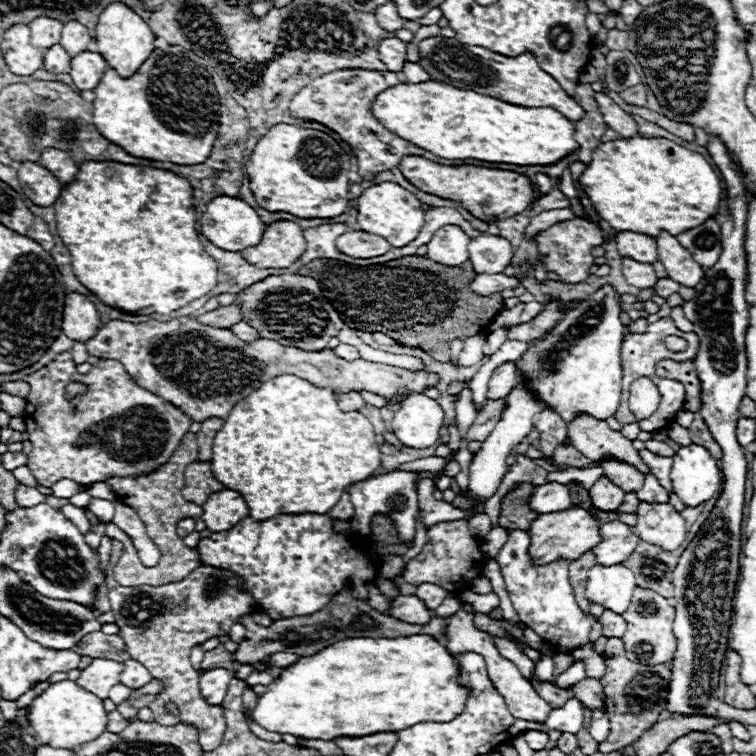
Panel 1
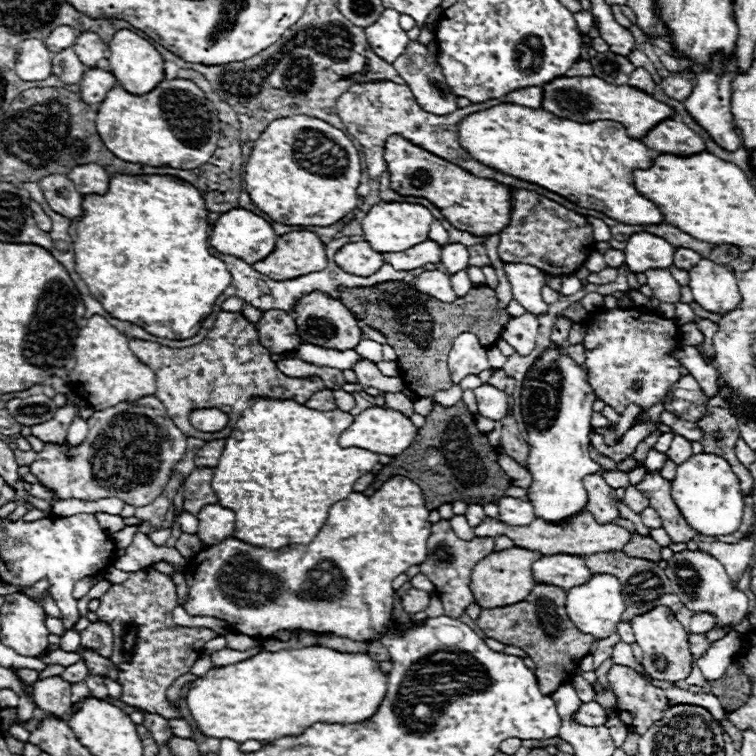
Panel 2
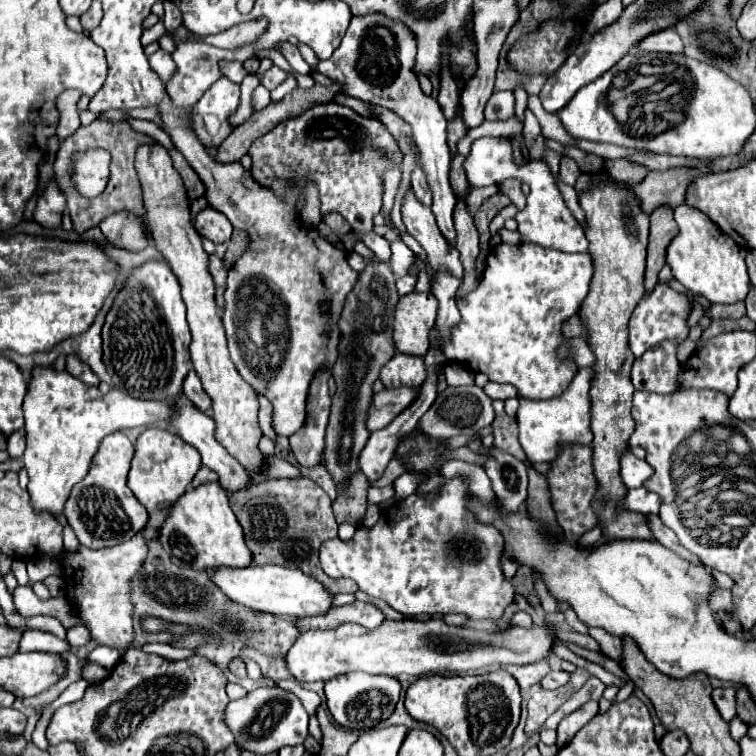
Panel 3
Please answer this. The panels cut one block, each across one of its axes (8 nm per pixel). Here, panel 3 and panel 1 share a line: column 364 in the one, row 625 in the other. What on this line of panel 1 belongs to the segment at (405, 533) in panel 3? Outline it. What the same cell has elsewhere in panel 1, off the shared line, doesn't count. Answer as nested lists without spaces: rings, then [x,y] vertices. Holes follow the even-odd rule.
[[[512,530],[508,534],[508,542],[500,548],[494,560],[500,564],[506,590],[520,620],[526,626],[530,626],[542,640],[548,640],[554,652],[570,654],[572,650],[582,648],[584,644],[590,642],[590,630],[598,622],[598,618],[594,618],[592,614],[584,614],[576,604],[574,590],[568,578],[570,562],[554,560],[546,566],[534,566],[528,548],[530,548],[530,532]]]

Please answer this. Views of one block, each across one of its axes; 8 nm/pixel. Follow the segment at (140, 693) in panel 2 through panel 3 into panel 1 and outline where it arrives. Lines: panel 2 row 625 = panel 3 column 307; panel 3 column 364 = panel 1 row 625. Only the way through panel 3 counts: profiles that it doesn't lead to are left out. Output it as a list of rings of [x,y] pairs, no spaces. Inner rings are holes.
[[[204,564],[188,574],[182,582],[170,582],[164,586],[126,588],[120,586],[112,574],[106,578],[110,606],[130,658],[144,664],[148,672],[154,674],[154,678],[166,682],[166,690],[148,708],[154,712],[156,722],[162,726],[170,726],[174,722],[190,722],[192,726],[198,726],[200,746],[204,752],[214,750],[222,742],[226,720],[222,706],[212,708],[200,696],[198,670],[190,664],[190,648],[194,644],[206,642],[212,636],[228,634],[230,626],[236,624],[240,616],[256,608],[252,594],[240,588],[242,582],[244,580],[232,572]],[[168,702],[180,710],[180,716],[166,712]]]

